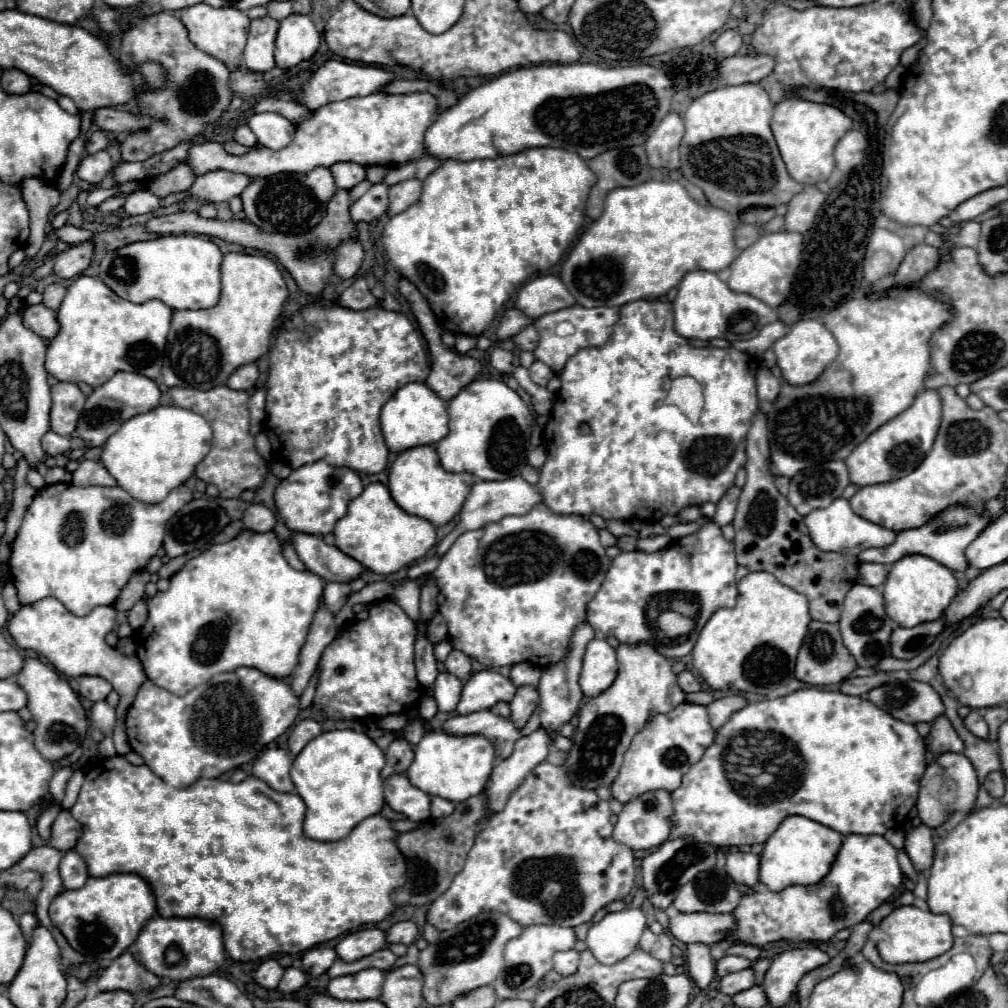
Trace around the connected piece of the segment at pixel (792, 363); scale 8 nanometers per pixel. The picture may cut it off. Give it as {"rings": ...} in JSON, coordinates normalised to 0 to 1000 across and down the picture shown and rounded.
{"rings":[[[794,317],[792,321],[786,323],[786,327],[780,333],[776,333],[774,337],[768,339],[766,347],[770,351],[770,357],[776,367],[778,377],[792,383],[792,381],[804,381],[815,371],[815,367],[829,355],[831,341],[829,341],[825,329],[815,319]]]}

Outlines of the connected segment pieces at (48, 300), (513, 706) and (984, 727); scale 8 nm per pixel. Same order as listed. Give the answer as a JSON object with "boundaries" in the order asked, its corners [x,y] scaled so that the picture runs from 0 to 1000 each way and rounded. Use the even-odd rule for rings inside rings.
{"boundaries":[[[[50,282],[50,284],[46,284],[46,288],[44,288],[44,292],[42,292],[42,294],[44,294],[42,302],[44,302],[46,306],[50,306],[50,308],[58,308],[63,292],[65,292],[65,286],[63,286],[62,282]]],[[[524,681],[514,683],[510,694],[506,696],[506,704],[508,704],[506,714],[510,716],[512,722],[520,722],[522,720],[522,716],[526,714],[530,702],[534,700],[534,696],[536,696],[534,694],[534,685],[524,683]]],[[[964,704],[958,712],[956,712],[956,720],[970,732],[978,734],[980,732],[980,718],[976,716],[976,712],[970,708],[970,704]]]]}

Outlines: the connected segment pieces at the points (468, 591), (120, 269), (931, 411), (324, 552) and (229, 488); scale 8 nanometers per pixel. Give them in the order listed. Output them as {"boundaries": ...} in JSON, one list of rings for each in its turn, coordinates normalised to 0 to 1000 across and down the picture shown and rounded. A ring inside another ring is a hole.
{"boundaries":[[[[536,498],[520,512],[502,512],[476,526],[460,528],[438,552],[435,563],[413,577],[419,581],[423,575],[431,575],[440,589],[442,595],[437,599],[437,609],[444,619],[448,643],[484,663],[510,661],[514,657],[542,663],[562,651],[565,631],[573,619],[581,617],[581,599],[593,587],[603,563],[605,554],[595,540],[593,524],[583,514],[554,512]]],[[[169,232],[107,250],[99,260],[99,278],[113,292],[133,302],[155,296],[173,308],[210,306],[218,294],[218,260],[220,250],[210,238]]],[[[917,387],[909,393],[909,397],[901,407],[891,411],[887,417],[881,417],[875,425],[865,429],[855,440],[847,444],[847,448],[839,454],[843,478],[849,482],[865,482],[873,478],[891,476],[903,470],[923,448],[931,423],[933,423],[933,393],[929,387]]],[[[292,528],[288,540],[296,548],[304,563],[321,575],[347,577],[355,573],[357,567],[361,565],[359,560],[337,548],[333,542],[325,542],[317,532]]],[[[214,383],[210,387],[194,387],[194,385],[167,385],[159,401],[161,403],[177,403],[190,407],[204,415],[208,421],[212,435],[210,435],[210,448],[194,462],[194,474],[202,476],[204,480],[212,480],[218,486],[220,494],[236,494],[242,486],[256,486],[262,482],[262,472],[266,468],[266,460],[256,452],[252,444],[252,433],[246,429],[246,389],[230,387],[226,383]]]]}

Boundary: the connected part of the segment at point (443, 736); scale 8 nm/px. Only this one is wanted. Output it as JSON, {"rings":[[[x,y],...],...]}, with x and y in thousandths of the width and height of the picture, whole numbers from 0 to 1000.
{"rings":[[[425,726],[417,738],[411,742],[411,756],[405,762],[405,774],[427,790],[437,790],[446,796],[458,796],[466,790],[476,788],[482,782],[486,766],[490,762],[490,742],[480,730],[446,730],[442,726]]]}

